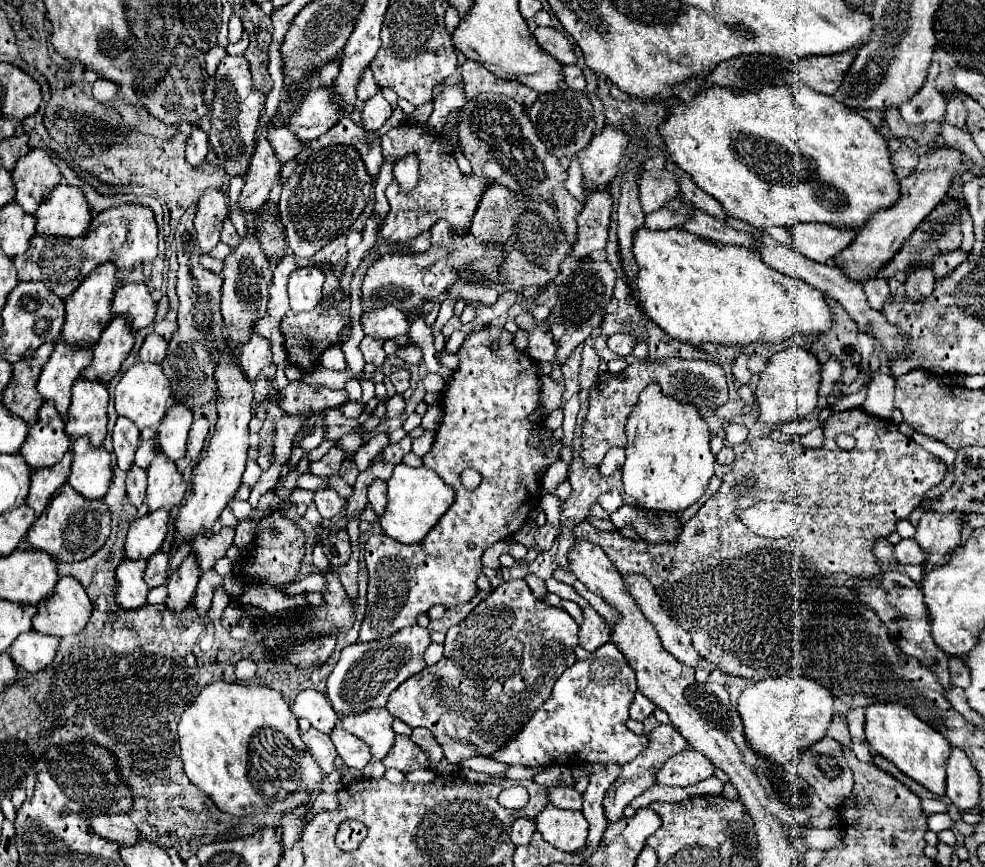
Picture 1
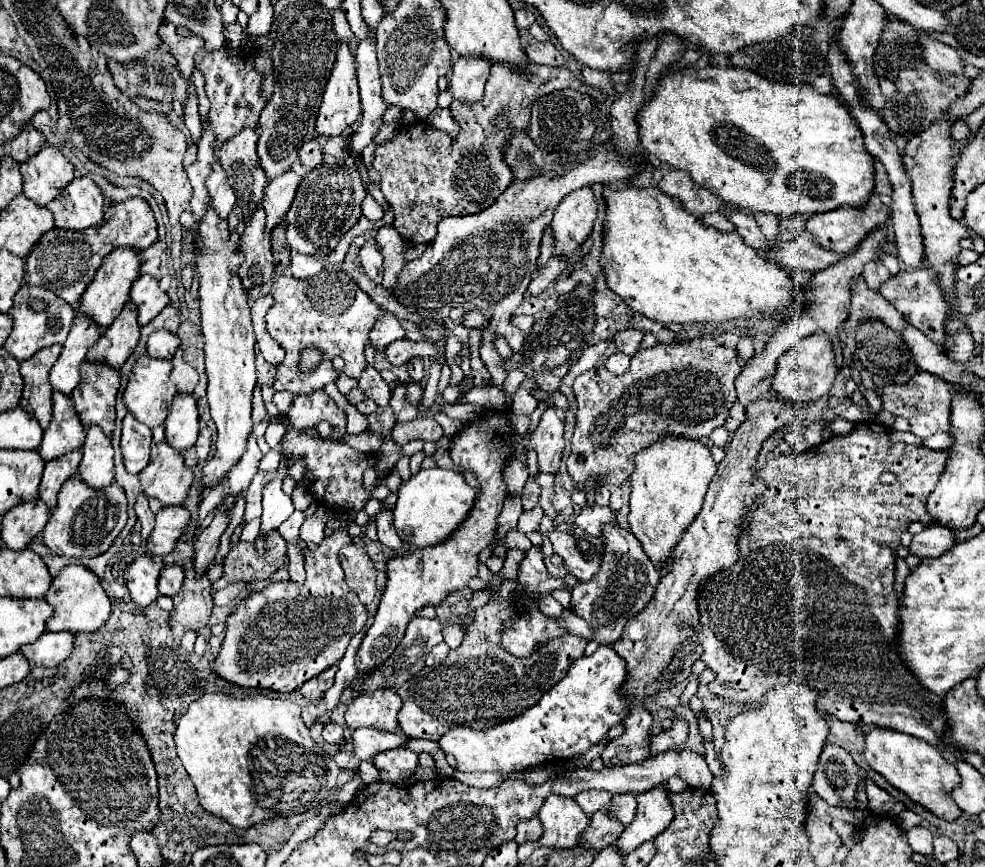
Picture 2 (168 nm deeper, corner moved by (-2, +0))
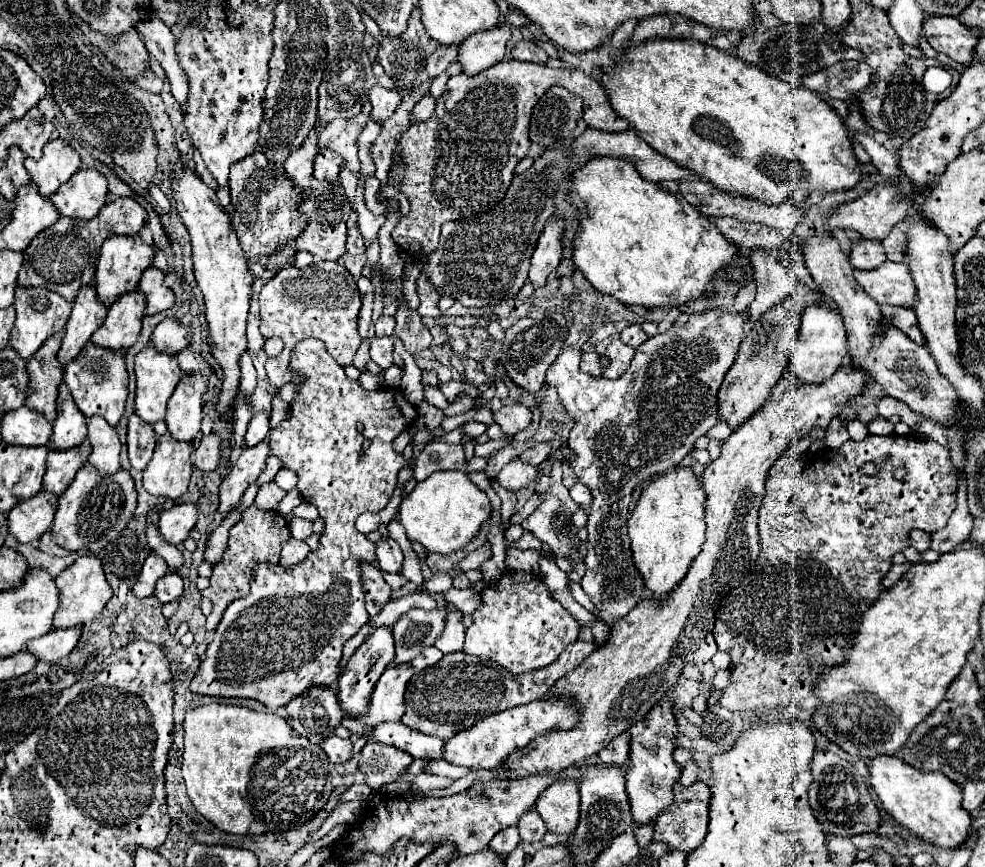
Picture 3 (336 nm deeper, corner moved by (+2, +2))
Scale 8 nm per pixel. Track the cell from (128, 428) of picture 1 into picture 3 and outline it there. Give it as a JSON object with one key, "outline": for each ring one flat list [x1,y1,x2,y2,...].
{"outline":[[131,415,127,425,127,453,131,467,143,471,153,457,153,449,155,449,153,425,141,421,137,415]]}

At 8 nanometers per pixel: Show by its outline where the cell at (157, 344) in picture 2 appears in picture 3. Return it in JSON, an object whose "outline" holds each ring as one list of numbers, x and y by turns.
{"outline":[[163,319,153,335,151,335,153,347,167,355,177,355,183,351,191,341,191,329,187,325,179,325,177,319]]}

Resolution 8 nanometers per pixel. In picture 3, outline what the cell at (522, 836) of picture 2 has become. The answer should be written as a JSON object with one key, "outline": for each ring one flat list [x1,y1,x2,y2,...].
{"outline":[[531,809,529,813,525,813,519,823,517,823,517,829,519,829,519,835,521,835,521,841,541,841,543,835,547,833,547,827,541,819,541,815]]}

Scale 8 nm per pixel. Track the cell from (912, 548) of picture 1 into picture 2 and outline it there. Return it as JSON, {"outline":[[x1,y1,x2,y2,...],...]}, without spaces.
{"outline":[[925,527,919,535,913,537,909,553,919,557,939,557,955,545,953,531,945,531,945,527]]}

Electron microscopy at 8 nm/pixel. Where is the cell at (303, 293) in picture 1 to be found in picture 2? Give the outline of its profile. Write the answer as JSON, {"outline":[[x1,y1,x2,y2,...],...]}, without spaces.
{"outline":[[297,255,291,259,291,267,289,273,297,279,309,279,313,275,317,275,323,269,321,259,317,257,309,257,309,255]]}

